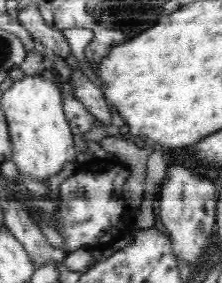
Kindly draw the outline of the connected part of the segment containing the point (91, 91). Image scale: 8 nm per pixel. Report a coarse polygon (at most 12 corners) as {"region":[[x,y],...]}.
{"region":[[72,70],[76,97],[106,127],[116,125],[99,88]]}

